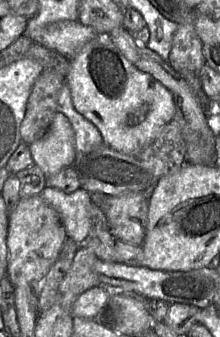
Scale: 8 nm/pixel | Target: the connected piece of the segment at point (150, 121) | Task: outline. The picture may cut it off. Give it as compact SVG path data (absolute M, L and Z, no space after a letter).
M98 34L76 53L70 61L65 84L70 88L74 108L98 128L103 144L125 154L137 154L144 150L174 116L172 93L150 74L136 68L107 34Z

